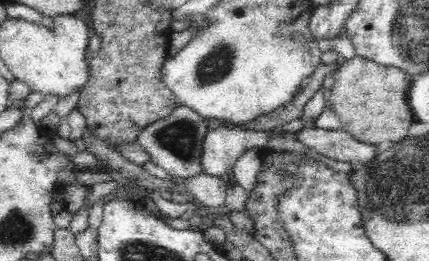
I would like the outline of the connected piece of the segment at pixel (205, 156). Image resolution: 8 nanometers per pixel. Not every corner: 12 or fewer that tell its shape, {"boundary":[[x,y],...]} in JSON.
{"boundary":[[208,129],[200,156],[207,175],[229,178],[248,148],[308,150],[280,129]]}

